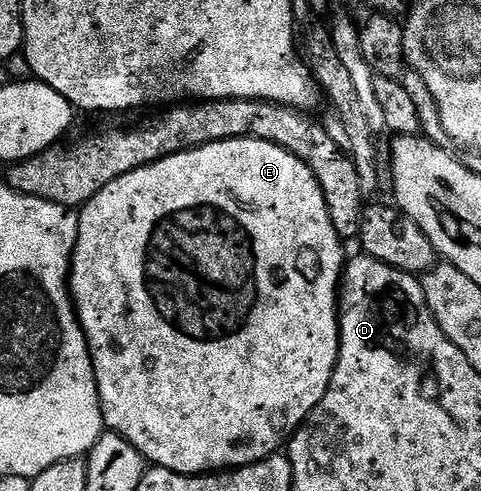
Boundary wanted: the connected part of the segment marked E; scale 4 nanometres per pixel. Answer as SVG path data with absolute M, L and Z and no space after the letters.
M229 139L216 141L191 151L181 151L175 155L164 157L155 163L144 165L140 169L132 169L132 173L124 173L124 177L116 177L112 185L104 185L96 197L92 197L77 212L78 236L74 252L70 258L70 278L68 286L70 298L74 305L74 313L78 316L78 324L86 338L90 350L90 360L94 366L94 376L98 386L98 400L102 406L102 422L113 434L124 437L145 457L147 464L174 471L177 475L201 475L203 473L221 473L235 467L247 467L269 455L281 452L288 440L305 419L320 405L328 385L332 381L332 373L338 360L338 288L342 281L342 272L348 262L348 254L344 248L344 240L336 233L336 225L332 225L332 217L328 213L328 205L324 201L324 193L320 189L320 181L316 181L316 173L300 161L300 157L292 157L288 149L280 149L280 145L272 145L272 141L259 139Z

